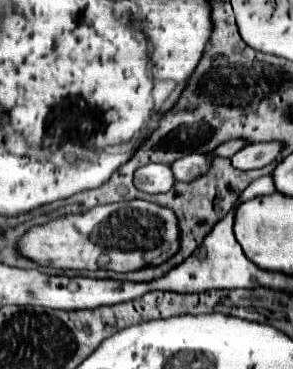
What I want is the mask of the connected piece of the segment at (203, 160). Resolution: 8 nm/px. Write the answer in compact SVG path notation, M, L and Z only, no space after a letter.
M188 154L172 164L174 176L178 182L192 182L198 176L206 174L212 166L212 158L206 154Z

